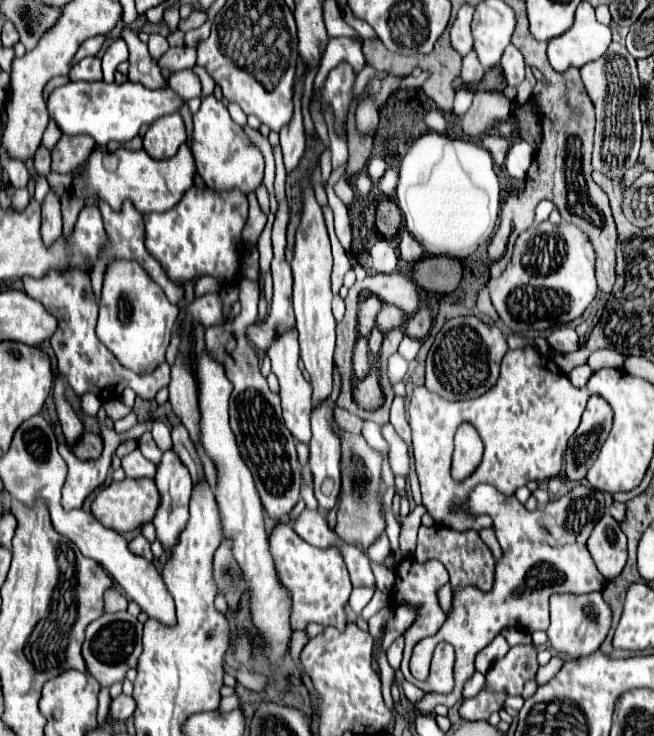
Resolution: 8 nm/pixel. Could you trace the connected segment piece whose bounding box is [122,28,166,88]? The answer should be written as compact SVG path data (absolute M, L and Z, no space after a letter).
M130 28L122 30L122 38L128 42L128 48L130 48L130 60L128 60L130 62L130 68L128 68L130 82L140 82L146 88L166 86L166 82L160 74L158 62L150 58L148 46Z

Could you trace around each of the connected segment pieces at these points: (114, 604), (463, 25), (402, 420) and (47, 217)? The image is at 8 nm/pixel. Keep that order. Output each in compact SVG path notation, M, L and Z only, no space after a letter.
M114 588L112 592L106 594L106 612L126 611L128 608L128 600L118 592L118 588Z
M464 4L452 24L452 30L450 30L450 42L462 56L474 48L474 36L470 30L472 16L474 16L474 6Z
M396 396L392 410L390 410L390 424L396 428L396 432L404 438L404 442L410 442L410 426L408 426L408 418L406 418L406 398L404 396Z
M50 188L42 202L42 240L52 244L62 234L62 216L60 216L60 200L56 190Z

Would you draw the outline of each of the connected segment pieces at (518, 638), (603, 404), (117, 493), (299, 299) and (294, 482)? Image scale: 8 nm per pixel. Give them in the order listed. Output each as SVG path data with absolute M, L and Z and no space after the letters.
M506 628L506 630L502 630L502 636L508 640L510 646L514 646L514 644L530 644L532 642L530 632L524 632L524 630L518 630L518 628Z
M590 396L582 422L570 438L564 454L564 472L568 480L584 480L588 468L598 458L598 452L610 434L612 420L614 412L610 410L610 404L600 396Z
M124 478L122 482L112 482L110 486L102 488L92 502L92 514L108 528L124 534L142 528L144 524L152 522L156 510L160 506L160 494L152 478Z
M310 180L304 182L304 208L302 208L302 222L296 232L296 248L294 248L294 260L292 260L292 272L294 272L294 314L296 314L296 328L300 332L300 358L304 362L304 368L312 376L312 404L322 402L322 398L328 398L332 392L332 368L334 368L334 328L336 320L332 316L332 288L330 288L330 276L332 276L332 252L330 252L330 240L322 216L322 208L314 198Z
M242 280L240 282L240 304L242 312L236 316L234 322L226 322L224 326L214 326L206 330L206 348L212 356L226 366L226 376L234 384L232 400L230 400L230 424L238 440L240 454L250 468L258 494L262 498L264 510L274 518L280 520L290 514L294 504L300 500L300 466L294 448L294 436L282 422L280 410L280 396L268 390L266 378L260 374L258 358L254 348L248 344L244 330L248 324L256 322L258 314L258 282Z

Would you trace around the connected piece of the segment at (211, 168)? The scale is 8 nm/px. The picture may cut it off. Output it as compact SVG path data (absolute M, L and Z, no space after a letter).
M214 96L202 100L200 110L194 114L192 130L192 152L196 158L196 168L206 186L214 190L238 188L244 194L254 192L264 178L264 158L258 146L246 136L246 132L232 122L226 106Z

